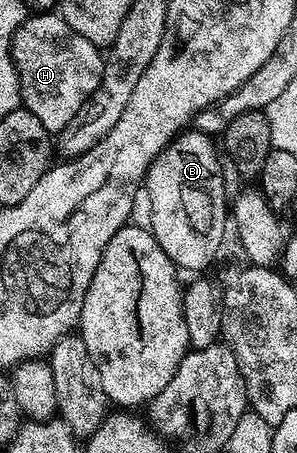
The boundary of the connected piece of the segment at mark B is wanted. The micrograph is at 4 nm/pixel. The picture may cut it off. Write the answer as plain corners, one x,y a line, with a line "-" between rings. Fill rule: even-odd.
184,131
171,144
166,145
155,162
147,168
145,193
147,189
147,201
151,204
149,228
165,255
169,255
169,259
180,270
206,270
203,268
218,255
223,245
223,236
229,233
229,200
222,183
220,160
216,142
210,136
196,131

